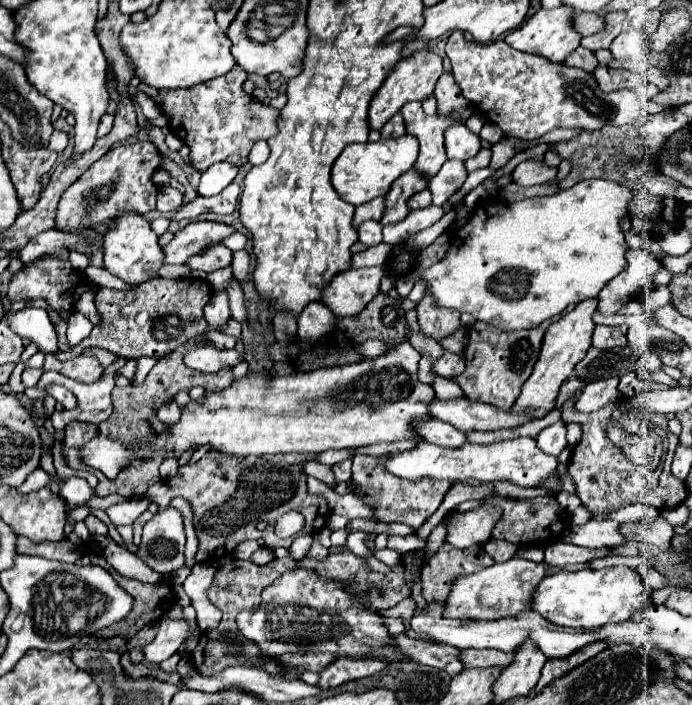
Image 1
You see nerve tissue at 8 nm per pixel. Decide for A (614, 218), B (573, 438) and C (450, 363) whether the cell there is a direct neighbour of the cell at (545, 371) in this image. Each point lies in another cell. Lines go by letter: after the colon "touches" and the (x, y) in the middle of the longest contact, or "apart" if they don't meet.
A: touches (586, 299)
B: apart
C: apart

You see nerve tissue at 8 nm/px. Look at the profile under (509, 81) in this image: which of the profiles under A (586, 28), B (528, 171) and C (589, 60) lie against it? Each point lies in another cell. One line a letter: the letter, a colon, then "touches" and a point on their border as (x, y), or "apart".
A: apart
B: apart
C: touches (577, 67)

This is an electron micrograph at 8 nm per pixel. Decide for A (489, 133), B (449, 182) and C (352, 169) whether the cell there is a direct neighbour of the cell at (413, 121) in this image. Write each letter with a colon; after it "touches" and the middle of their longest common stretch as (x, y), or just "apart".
A: apart
B: touches (438, 170)
C: touches (417, 147)

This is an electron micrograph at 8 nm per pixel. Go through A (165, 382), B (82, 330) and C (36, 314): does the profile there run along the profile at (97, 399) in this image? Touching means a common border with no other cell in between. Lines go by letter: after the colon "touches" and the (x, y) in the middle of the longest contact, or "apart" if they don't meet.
A: touches (101, 421)
B: apart
C: apart

